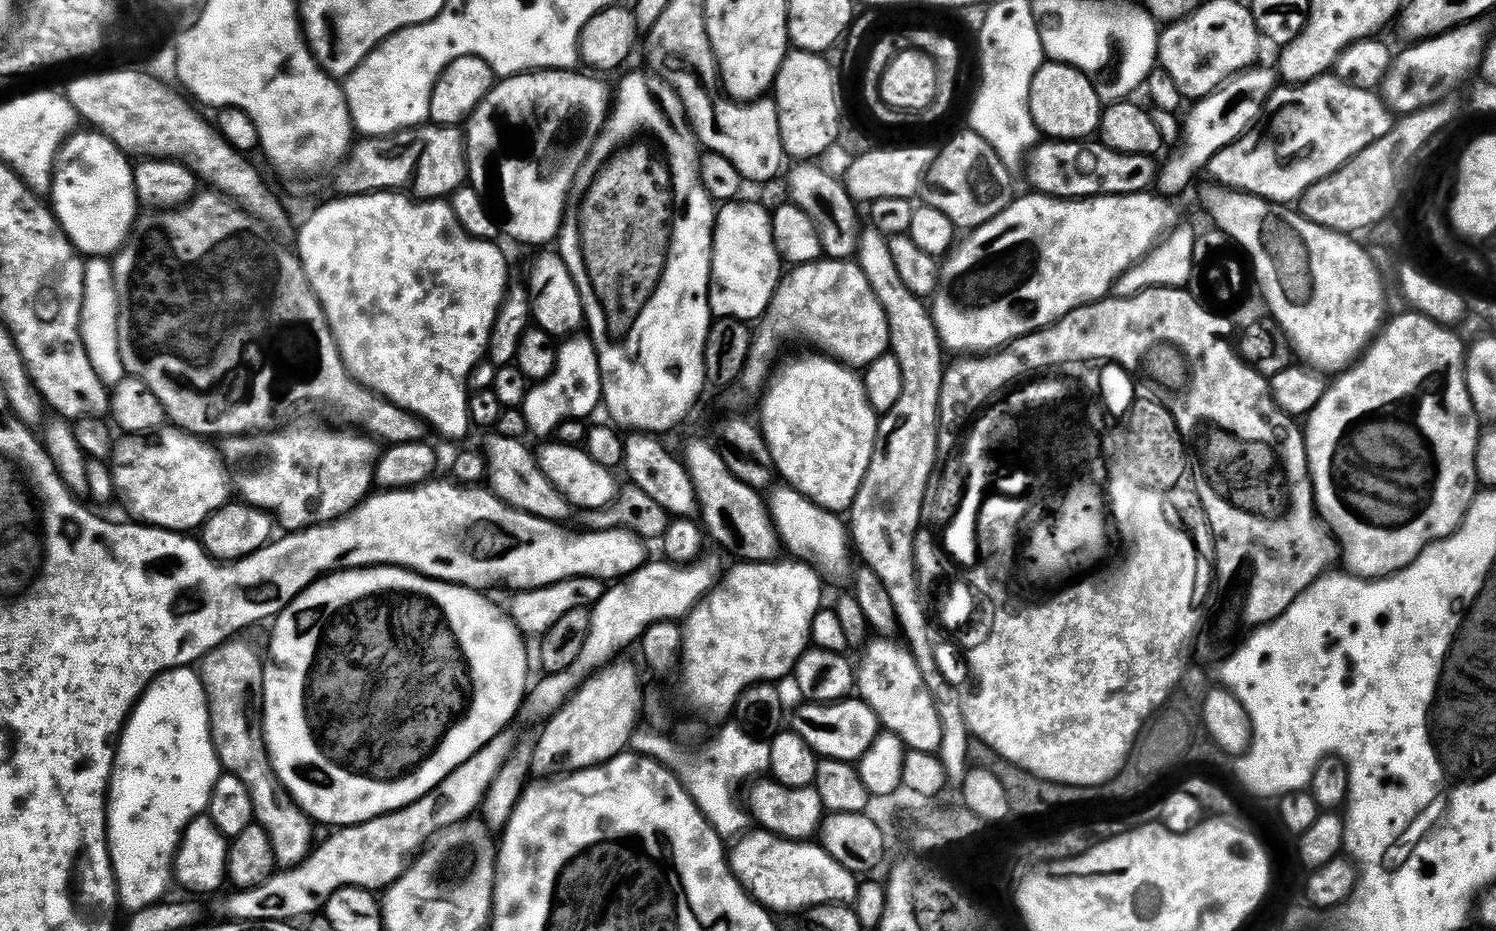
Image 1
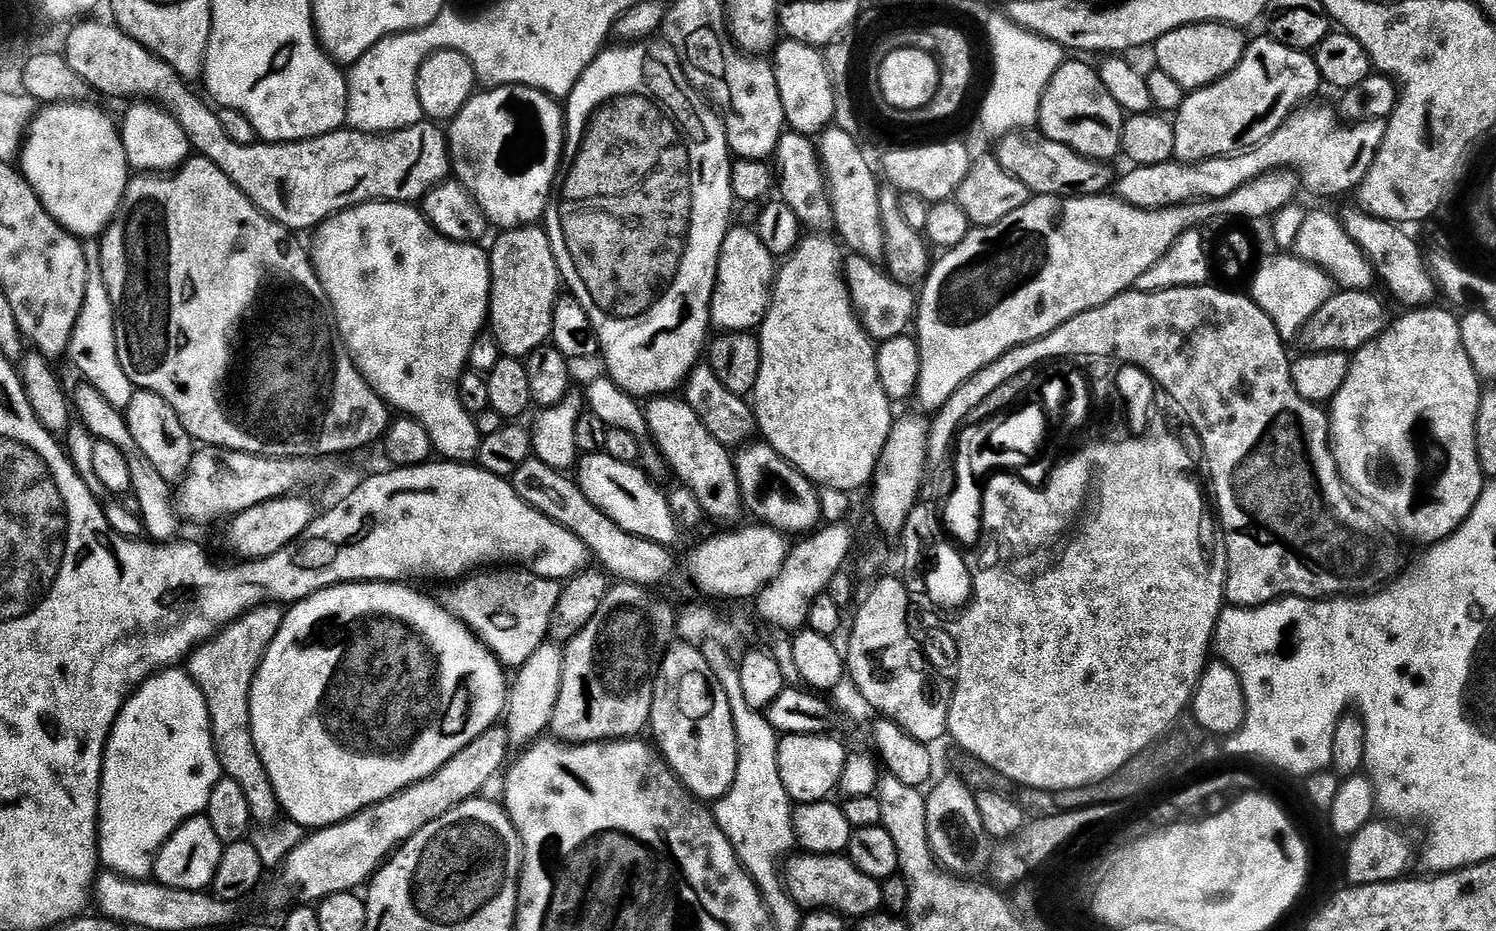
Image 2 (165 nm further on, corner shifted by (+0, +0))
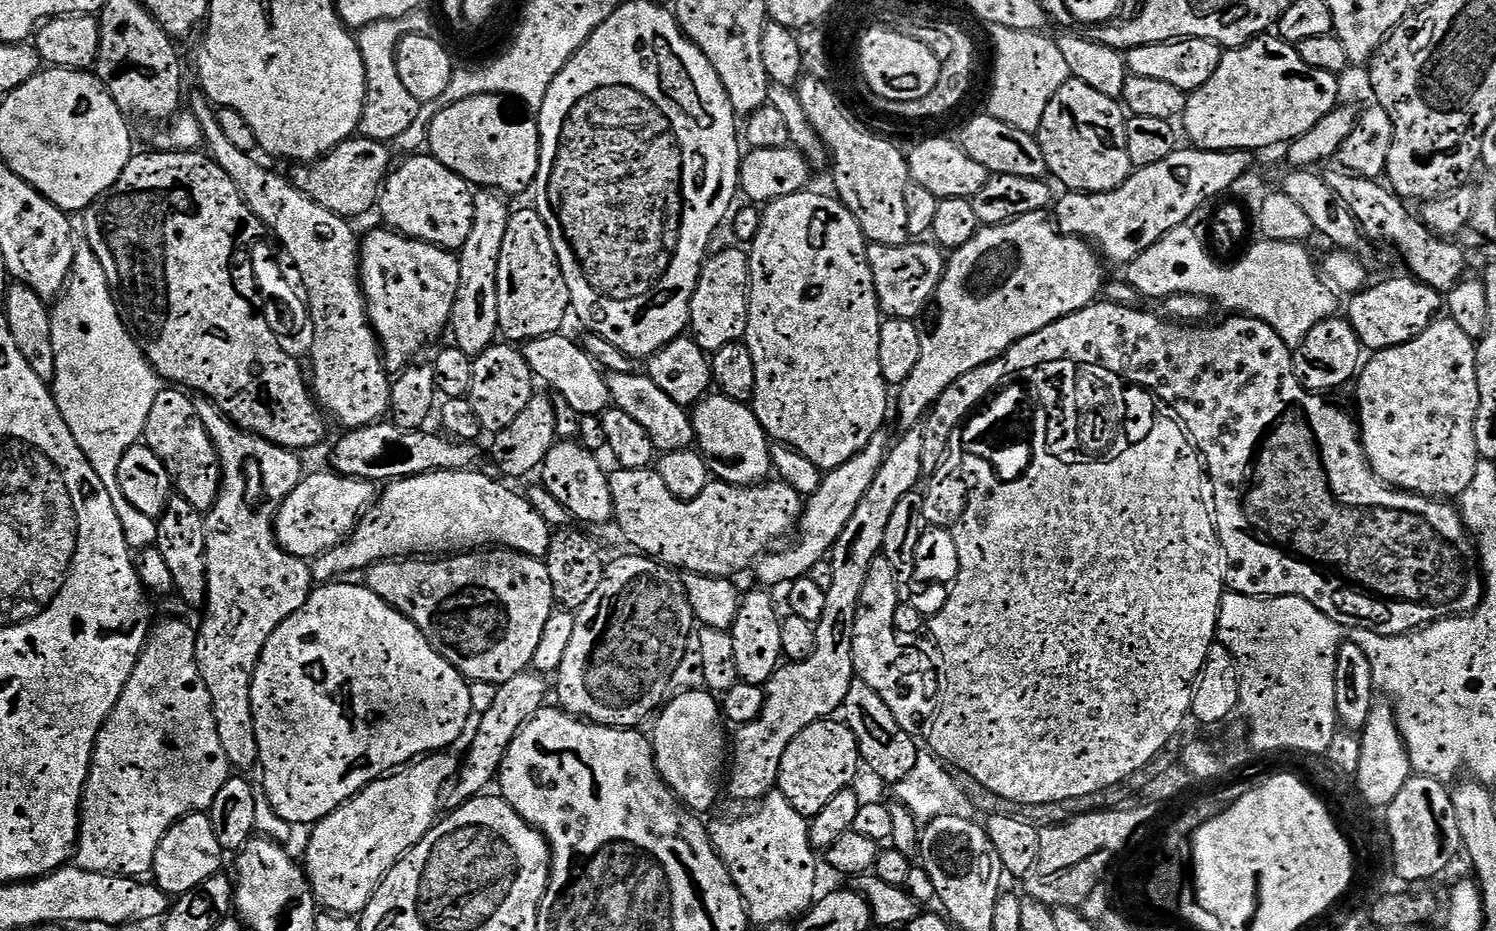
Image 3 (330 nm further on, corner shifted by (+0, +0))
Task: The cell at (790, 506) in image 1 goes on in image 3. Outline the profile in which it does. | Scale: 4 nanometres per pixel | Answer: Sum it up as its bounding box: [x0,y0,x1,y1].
[691,394,773,486]

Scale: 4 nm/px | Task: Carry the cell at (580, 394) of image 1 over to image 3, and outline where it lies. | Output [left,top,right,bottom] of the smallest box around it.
[540,440,615,526]

